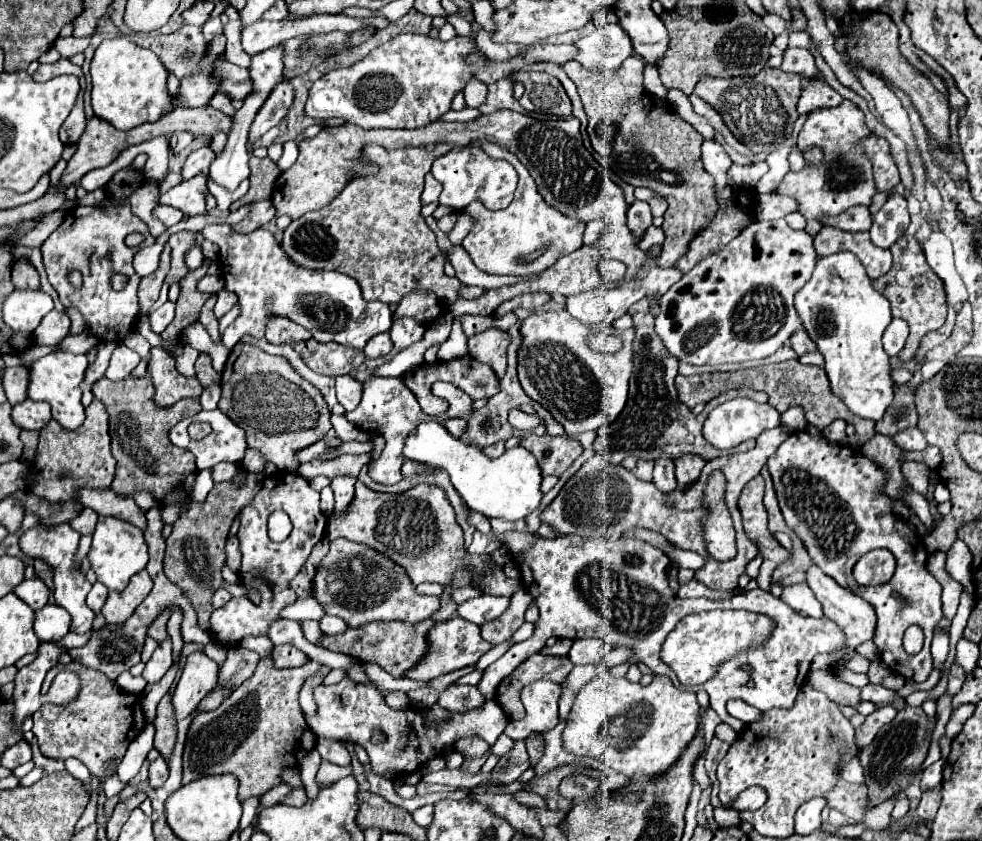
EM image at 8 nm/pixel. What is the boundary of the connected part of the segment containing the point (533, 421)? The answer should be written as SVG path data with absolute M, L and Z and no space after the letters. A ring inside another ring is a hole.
M511 409L509 417L511 417L511 425L517 429L533 429L535 425L543 423L537 415L527 415L521 409Z

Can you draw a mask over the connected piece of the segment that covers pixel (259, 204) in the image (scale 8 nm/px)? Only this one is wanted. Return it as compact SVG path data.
M255 201L251 207L251 213L237 225L233 225L235 231L239 233L251 233L255 229L259 229L261 225L269 223L275 217L275 209L271 205L271 201Z

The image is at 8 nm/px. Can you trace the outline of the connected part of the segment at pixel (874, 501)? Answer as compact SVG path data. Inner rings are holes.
M805 431L791 433L779 445L777 453L769 457L767 467L775 483L785 523L803 539L815 565L841 587L851 589L875 607L877 631L873 641L879 647L881 661L889 671L899 673L905 679L917 683L927 681L933 669L931 641L939 621L945 617L943 603L939 603L939 583L933 575L927 575L927 551L923 549L923 539L917 537L905 521L897 519L891 513L889 499L879 495L879 489L885 485L883 471L851 447L841 447L827 439L813 439ZM877 513L883 513L883 517L877 517ZM877 547L889 549L897 559L895 587L857 589L853 567L861 555ZM895 593L899 593L905 603L897 601ZM909 625L919 625L925 633L925 645L915 655L909 655L903 649L903 633Z

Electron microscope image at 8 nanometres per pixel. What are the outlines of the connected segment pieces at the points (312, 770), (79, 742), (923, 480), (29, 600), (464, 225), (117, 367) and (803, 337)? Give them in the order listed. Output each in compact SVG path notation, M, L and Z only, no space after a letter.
M313 749L313 751L303 759L303 763L299 765L301 781L303 781L305 789L307 789L307 797L309 797L309 799L315 799L315 795L317 795L317 791L319 791L319 785L315 783L315 773L317 773L317 769L319 769L319 763L321 763L321 757L319 757L319 753Z
M77 661L69 665L57 665L53 667L41 687L41 693L47 693L51 687L51 681L57 677L61 671L71 671L79 675L81 679L81 691L79 695L67 703L65 707L57 705L43 705L39 713L33 715L33 733L41 745L43 755L57 757L57 759L67 759L67 757L77 757L91 773L95 773L103 781L103 769L105 761L111 757L117 757L119 761L125 755L127 745L143 731L145 727L145 715L141 711L142 693L119 693L111 681L101 675L99 671L93 671Z
M905 461L901 466L903 477L907 479L907 483L917 491L917 493L923 493L925 495L925 489L927 489L927 471L931 471L925 463L919 463L919 461Z
M33 579L33 581L23 581L23 583L19 583L15 589L13 589L13 593L19 597L19 599L23 599L31 609L35 609L35 611L39 611L39 609L43 609L45 605L47 605L47 599L49 599L49 587L41 581L41 579Z
M459 211L457 213L457 225L455 229L449 233L449 239L453 245L461 245L461 241L467 237L467 233L473 229L475 225L475 219L471 215L467 215L465 211Z
M119 345L113 355L111 355L111 363L107 367L107 373L105 377L111 379L111 381L121 381L121 379L127 379L131 375L131 371L139 365L141 357L139 353L135 353L133 349L125 347L125 345Z
M799 329L795 331L795 335L791 335L791 347L795 349L797 355L805 355L805 353L811 353L811 351L817 351L817 345L811 341L811 337L807 335L807 331Z

